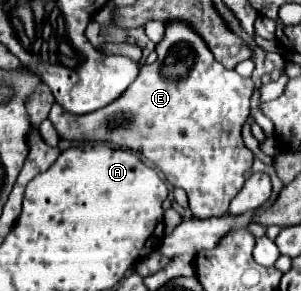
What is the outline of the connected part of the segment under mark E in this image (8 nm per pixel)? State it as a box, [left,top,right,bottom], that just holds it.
[47,23,255,219]

